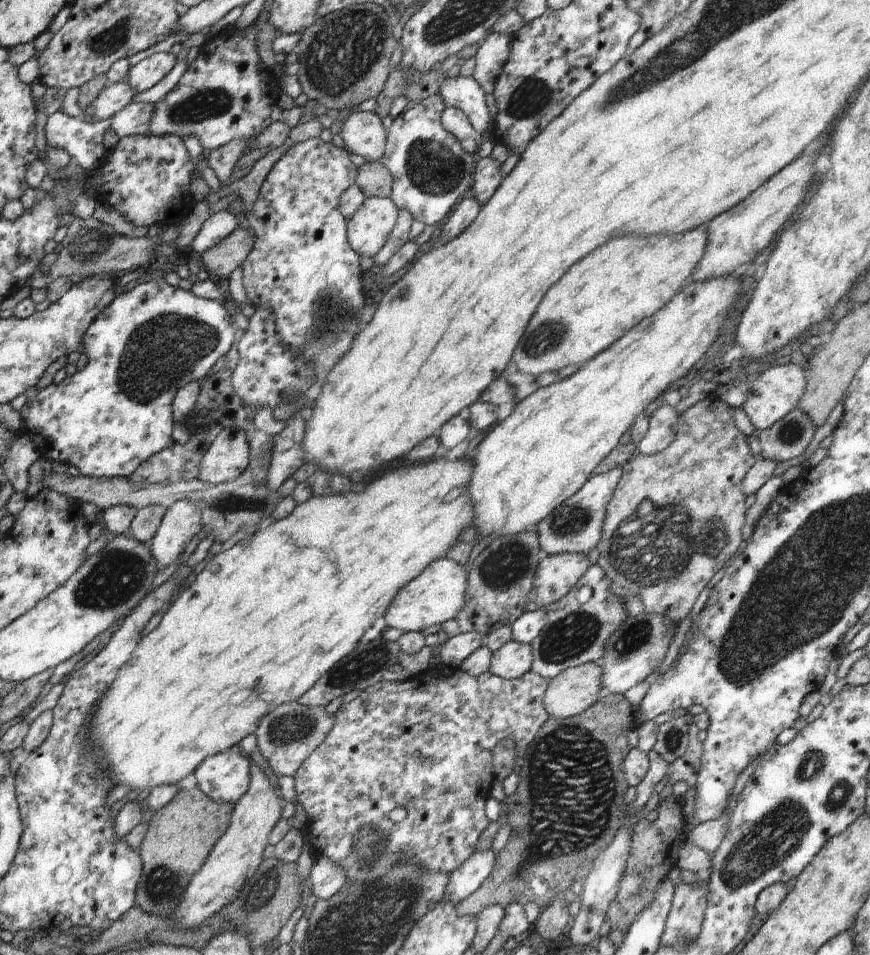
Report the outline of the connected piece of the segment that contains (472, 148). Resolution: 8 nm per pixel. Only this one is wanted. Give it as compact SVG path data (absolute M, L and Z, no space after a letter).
M446 107L441 114L442 126L453 134L462 148L470 154L476 154L476 140L481 138L481 134L474 130L468 117L460 110L454 107Z

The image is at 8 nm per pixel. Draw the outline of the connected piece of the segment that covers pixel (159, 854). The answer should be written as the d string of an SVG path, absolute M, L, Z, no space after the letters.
M196 786L179 790L164 808L153 813L138 852L143 867L135 892L135 906L150 914L173 915L191 878L202 868L216 841L226 832L233 810L234 804L213 801Z

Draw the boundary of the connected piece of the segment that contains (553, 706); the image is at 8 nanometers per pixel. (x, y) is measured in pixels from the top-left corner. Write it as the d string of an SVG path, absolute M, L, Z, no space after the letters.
M595 662L567 668L549 680L544 706L550 717L578 716L602 698L603 670Z

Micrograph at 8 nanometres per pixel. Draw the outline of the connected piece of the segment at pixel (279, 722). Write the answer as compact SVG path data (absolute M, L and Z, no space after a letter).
M298 701L281 704L266 716L263 716L256 729L257 746L266 762L270 764L277 776L293 774L300 768L300 765L324 742L327 734L332 730L335 723L335 715L326 713L324 707L311 707L300 704Z

